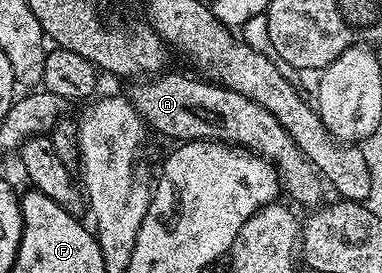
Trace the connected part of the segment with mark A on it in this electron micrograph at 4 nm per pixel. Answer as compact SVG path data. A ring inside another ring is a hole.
M163 72L149 79L139 80L128 92L132 107L151 130L171 137L174 143L188 141L222 141L262 157L278 172L278 180L284 193L298 205L318 207L323 204L324 178L296 147L296 143L280 127L276 115L272 115L260 103L248 99L222 85L213 84L197 76L185 77L182 73Z

